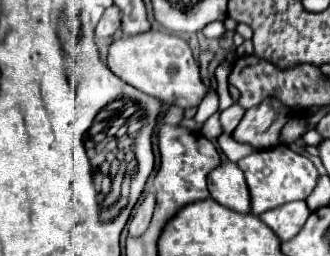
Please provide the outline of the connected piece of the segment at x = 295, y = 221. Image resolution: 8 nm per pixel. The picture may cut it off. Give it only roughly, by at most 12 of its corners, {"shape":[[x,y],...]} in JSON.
{"shape":[[305,200],[267,210],[260,220],[290,240],[308,220]]}

